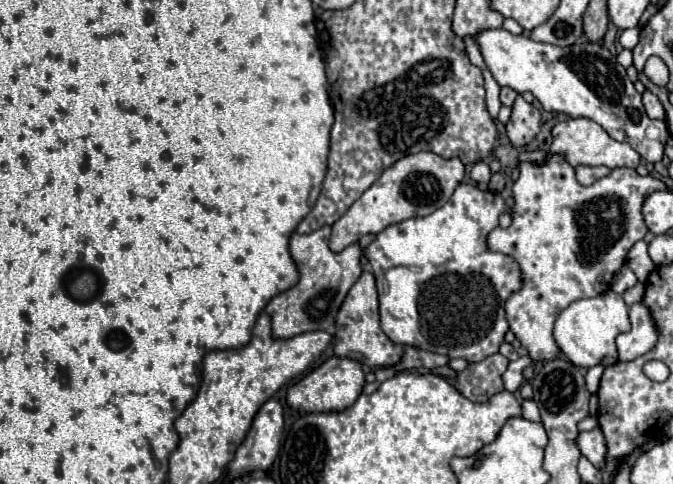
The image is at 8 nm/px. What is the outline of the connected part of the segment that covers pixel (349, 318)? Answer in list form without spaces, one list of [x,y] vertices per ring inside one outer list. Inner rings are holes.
[[[362,273],[362,277],[354,283],[350,289],[344,305],[340,307],[336,315],[336,331],[334,335],[334,353],[336,357],[350,357],[360,361],[362,365],[368,367],[393,366],[400,361],[400,354],[403,350],[401,345],[394,345],[384,331],[380,329],[378,321],[378,293],[376,293],[376,283],[372,273]]]

